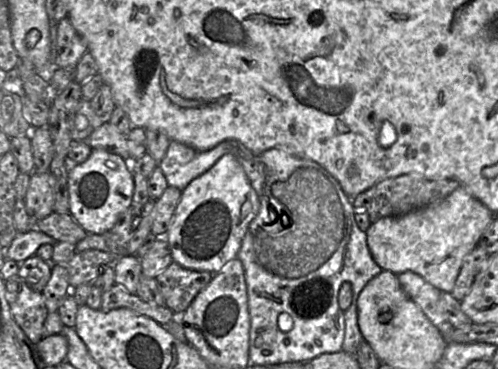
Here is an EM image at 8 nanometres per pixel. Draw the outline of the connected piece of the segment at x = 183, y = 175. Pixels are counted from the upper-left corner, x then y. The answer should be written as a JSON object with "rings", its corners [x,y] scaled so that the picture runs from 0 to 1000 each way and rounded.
{"rings":[[[343,379],[329,428],[317,442],[317,453],[329,469],[337,501],[365,518],[386,488],[418,463],[452,417],[470,420],[486,447],[476,420],[480,393],[486,390],[460,393],[460,385],[446,385],[424,404],[402,407],[367,385]]]}

